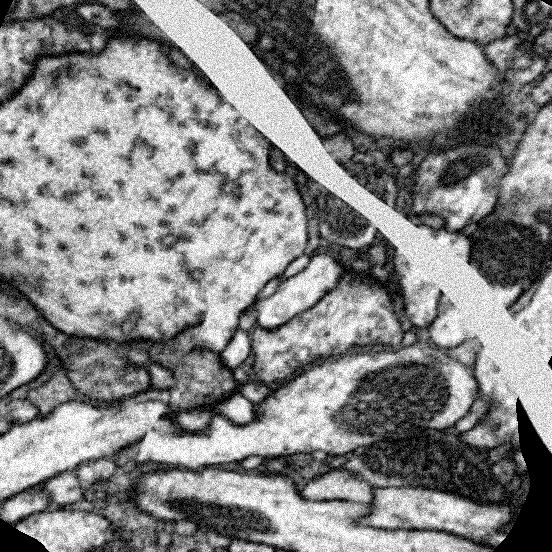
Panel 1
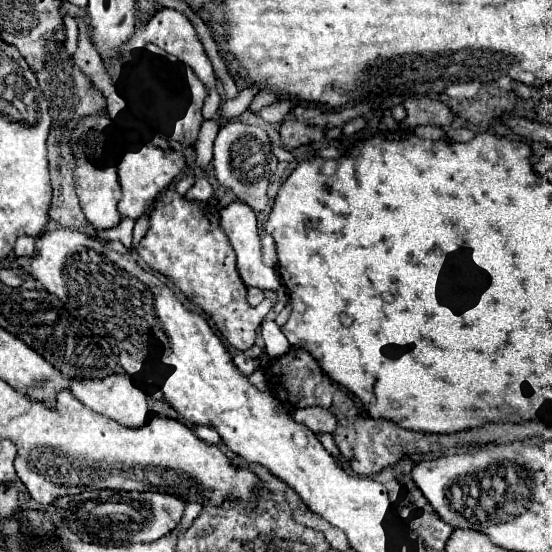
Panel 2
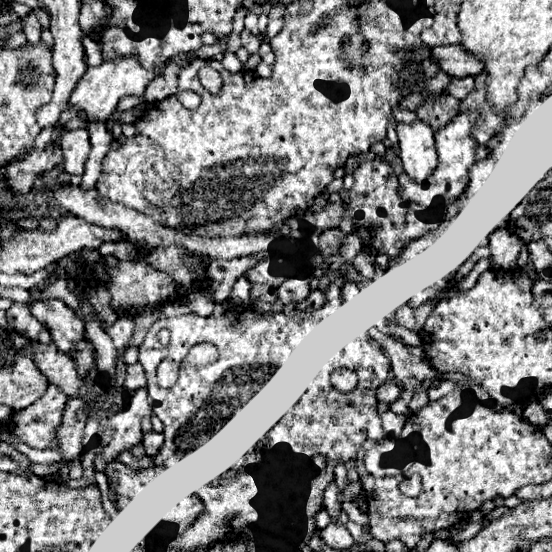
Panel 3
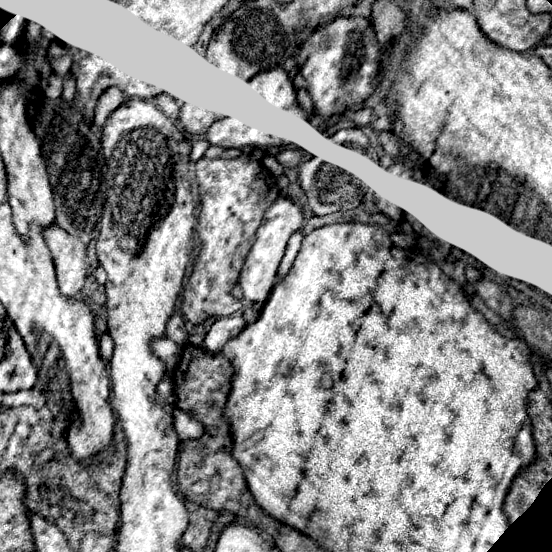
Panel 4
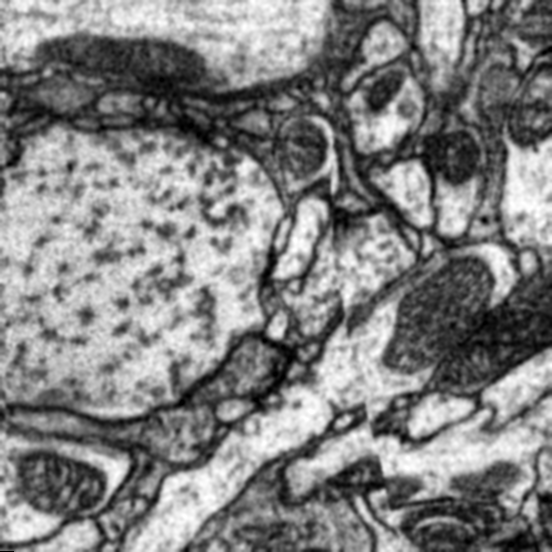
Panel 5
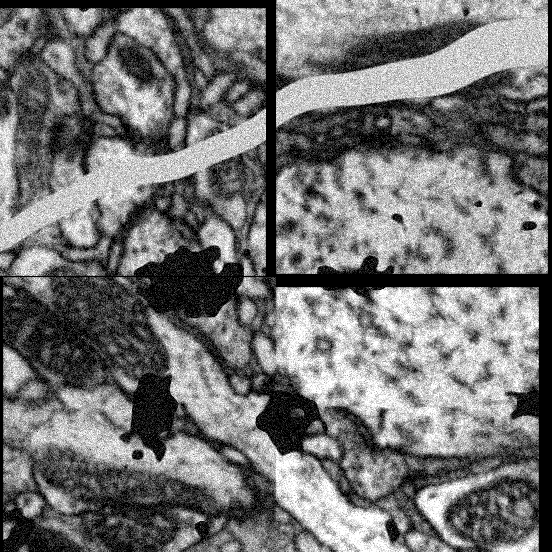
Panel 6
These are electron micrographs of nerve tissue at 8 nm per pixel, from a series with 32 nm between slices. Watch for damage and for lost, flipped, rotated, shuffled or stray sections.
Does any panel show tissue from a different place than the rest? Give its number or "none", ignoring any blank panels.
3

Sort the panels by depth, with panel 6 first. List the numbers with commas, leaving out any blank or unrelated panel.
6, 2, 5, 4, 1

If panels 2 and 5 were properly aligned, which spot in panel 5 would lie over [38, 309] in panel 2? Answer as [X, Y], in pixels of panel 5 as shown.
[515, 321]

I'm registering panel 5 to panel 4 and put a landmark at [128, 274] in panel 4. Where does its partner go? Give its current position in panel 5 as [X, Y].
[385, 380]

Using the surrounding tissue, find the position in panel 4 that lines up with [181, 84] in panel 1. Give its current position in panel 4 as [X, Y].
[476, 326]

